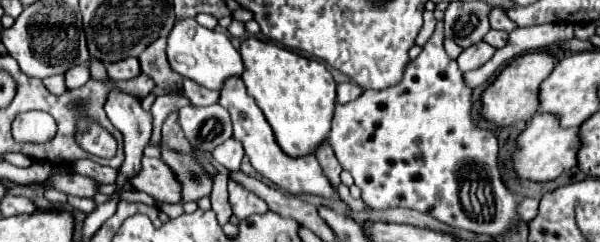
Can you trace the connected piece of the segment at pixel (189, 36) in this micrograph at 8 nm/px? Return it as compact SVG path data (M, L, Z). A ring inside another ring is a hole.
M179 19L167 37L167 61L175 73L187 77L207 89L221 89L223 79L243 73L239 51L231 45L225 33L215 33L201 27L195 19Z

